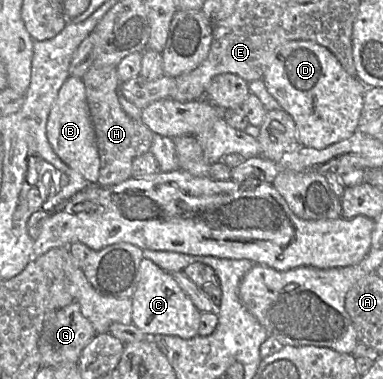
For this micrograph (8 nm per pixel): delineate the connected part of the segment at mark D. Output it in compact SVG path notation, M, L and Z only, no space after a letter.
M309 40L289 41L273 54L262 80L293 118L300 146L324 149L358 131L367 87L349 75L328 48Z

